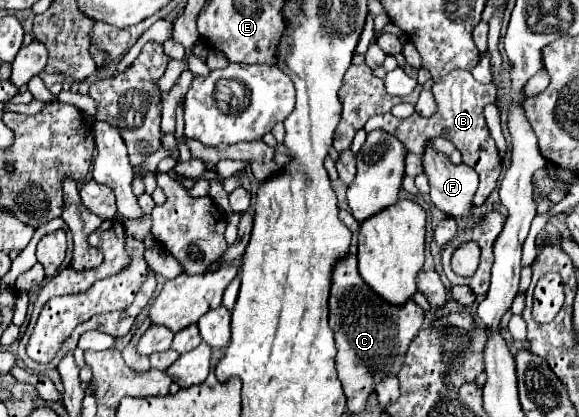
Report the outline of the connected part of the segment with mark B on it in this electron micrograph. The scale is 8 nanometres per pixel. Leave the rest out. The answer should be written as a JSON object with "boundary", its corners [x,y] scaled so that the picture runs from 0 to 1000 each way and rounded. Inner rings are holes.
{"boundary":[[[788,168],[788,173],[774,177],[774,187],[767,187],[767,197],[750,201],[746,225],[750,225],[750,240],[756,249],[756,264],[743,283],[729,283],[715,269],[708,283],[691,288],[691,283],[677,278],[674,269],[667,269],[667,273],[642,278],[632,293],[629,312],[639,317],[639,312],[656,307],[656,312],[667,312],[674,321],[684,321],[684,331],[691,331],[698,341],[698,350],[705,360],[705,379],[701,379],[701,417],[705,422],[718,422],[718,417],[732,412],[729,374],[732,374],[736,341],[743,341],[756,326],[784,341],[784,350],[798,369],[798,388],[815,398],[829,422],[829,446],[826,446],[826,460],[819,470],[819,494],[832,494],[839,484],[839,475],[846,470],[846,460],[857,451],[857,432],[867,412],[867,384],[860,374],[857,345],[853,345],[846,312],[839,302],[839,288],[836,288],[836,254],[857,245],[857,206],[850,197],[832,201],[832,197],[819,192],[819,182],[805,168]]]}

